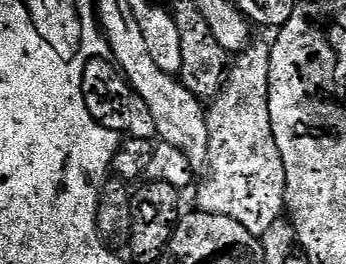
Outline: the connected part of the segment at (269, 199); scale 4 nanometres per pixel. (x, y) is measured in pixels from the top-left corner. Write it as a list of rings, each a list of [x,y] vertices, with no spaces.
[[[256,42],[234,59],[221,91],[208,107],[205,179],[197,188],[196,207],[235,218],[259,238],[286,211],[286,171],[271,130],[268,108],[271,47],[267,42]]]

